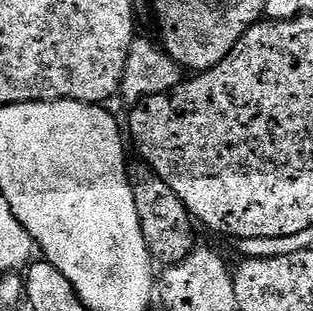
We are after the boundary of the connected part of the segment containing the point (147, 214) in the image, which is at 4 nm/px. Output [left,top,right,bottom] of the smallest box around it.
[127,159,197,267]

